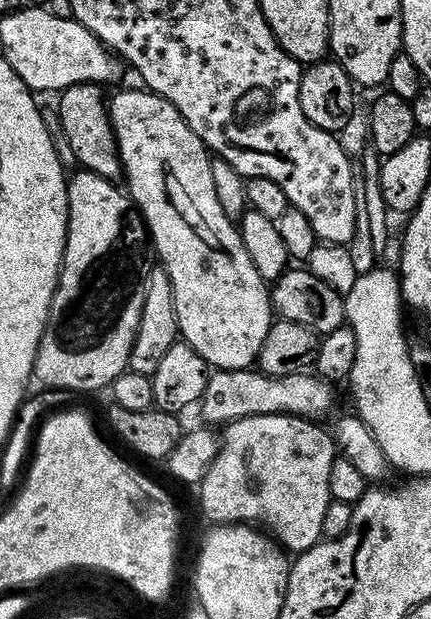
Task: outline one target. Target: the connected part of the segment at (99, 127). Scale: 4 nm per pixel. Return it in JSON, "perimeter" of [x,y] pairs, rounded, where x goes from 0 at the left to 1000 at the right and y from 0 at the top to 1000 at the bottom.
{"perimeter":[[[188,132],[142,147],[135,158],[135,197],[144,202],[151,234],[174,246],[179,267],[193,275],[211,275],[258,291],[283,281],[283,262],[274,257],[274,234],[265,225],[265,208],[255,199],[248,160],[225,137]]]}

